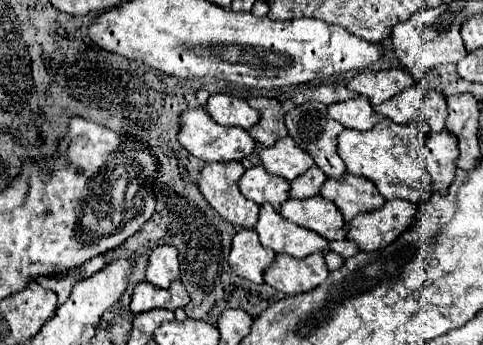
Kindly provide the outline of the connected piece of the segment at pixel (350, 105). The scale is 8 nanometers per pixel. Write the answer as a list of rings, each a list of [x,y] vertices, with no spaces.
[[[361,95],[333,103],[327,109],[329,109],[327,113],[331,119],[339,121],[343,127],[359,129],[359,131],[369,131],[373,125],[377,125],[383,119],[383,115],[379,115],[371,107],[371,103]]]

